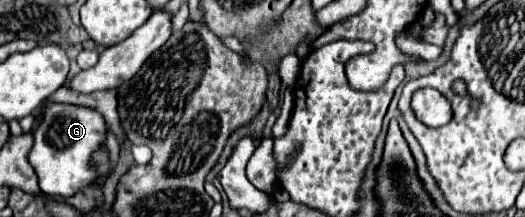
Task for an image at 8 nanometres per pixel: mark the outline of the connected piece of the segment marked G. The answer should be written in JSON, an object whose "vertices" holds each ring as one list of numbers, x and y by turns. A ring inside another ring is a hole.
{"vertices":[[45,102,43,116,33,132,33,148,29,152,29,164,39,176,39,188,47,196,73,196,77,190,91,186,97,178,97,170,89,164,91,154,105,144,105,118,97,110,87,110,85,106]]}

